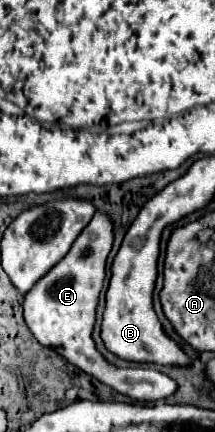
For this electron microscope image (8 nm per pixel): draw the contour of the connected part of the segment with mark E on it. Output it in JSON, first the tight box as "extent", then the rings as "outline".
{"extent":[23,213,177,401],"outline":[[[95,213],[87,229],[77,237],[71,251],[63,261],[59,261],[41,281],[37,281],[35,289],[25,295],[23,317],[33,333],[33,337],[43,345],[55,349],[61,357],[65,357],[71,365],[79,367],[87,375],[97,381],[109,385],[111,389],[135,399],[135,401],[159,401],[169,397],[177,383],[161,371],[143,369],[143,367],[117,367],[109,363],[95,347],[93,327],[95,313],[99,303],[99,293],[103,289],[105,279],[105,261],[113,245],[113,225],[103,213]]]}

